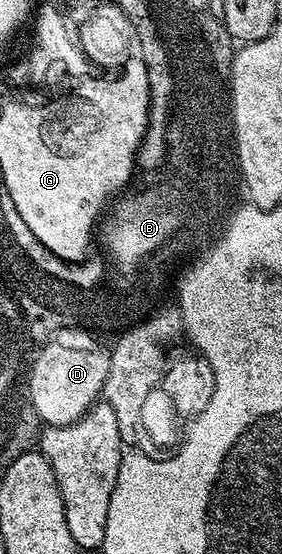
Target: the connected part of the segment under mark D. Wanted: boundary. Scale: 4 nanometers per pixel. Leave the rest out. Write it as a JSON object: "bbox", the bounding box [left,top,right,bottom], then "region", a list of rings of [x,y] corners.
{"bbox":[29,332,110,426],"region":[[[59,332],[56,337],[37,350],[35,357],[38,358],[30,365],[33,380],[33,384],[29,387],[31,403],[35,405],[40,421],[47,426],[76,423],[102,397],[102,388],[108,379],[108,367],[110,366],[110,355],[103,342],[84,337],[82,333],[64,335]]]}

